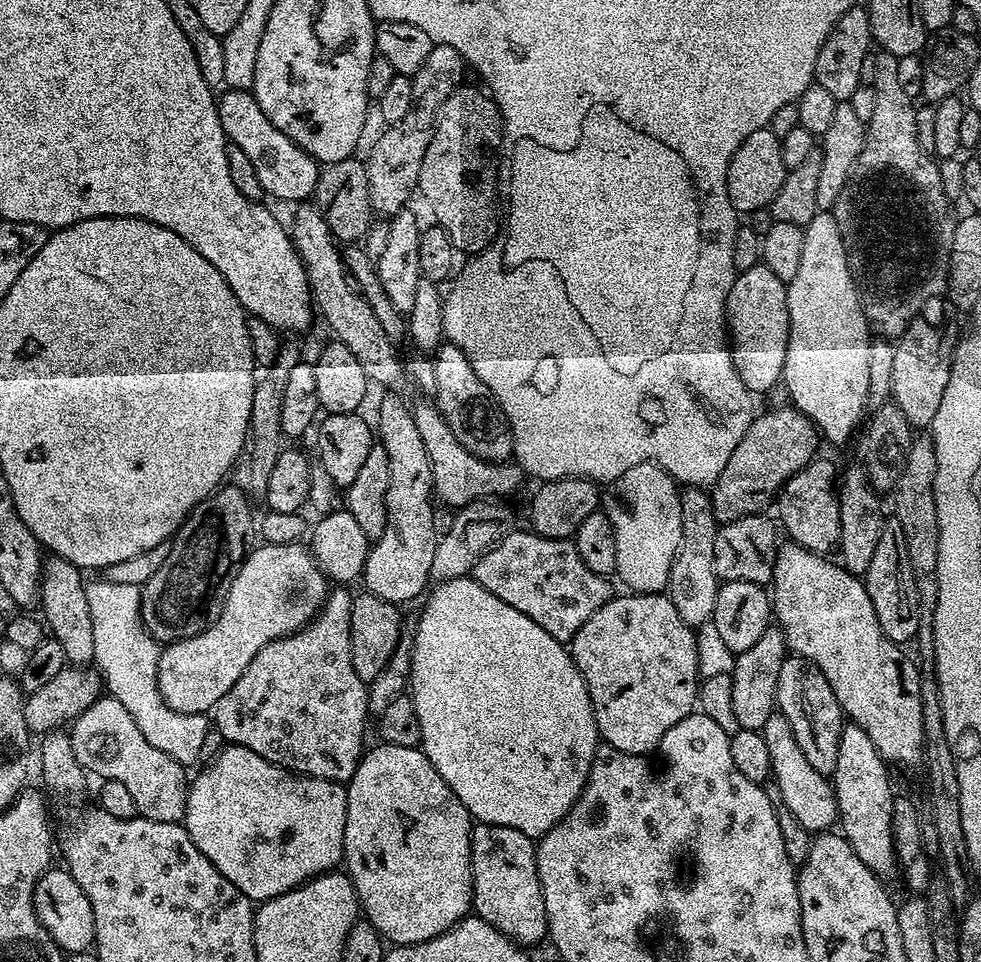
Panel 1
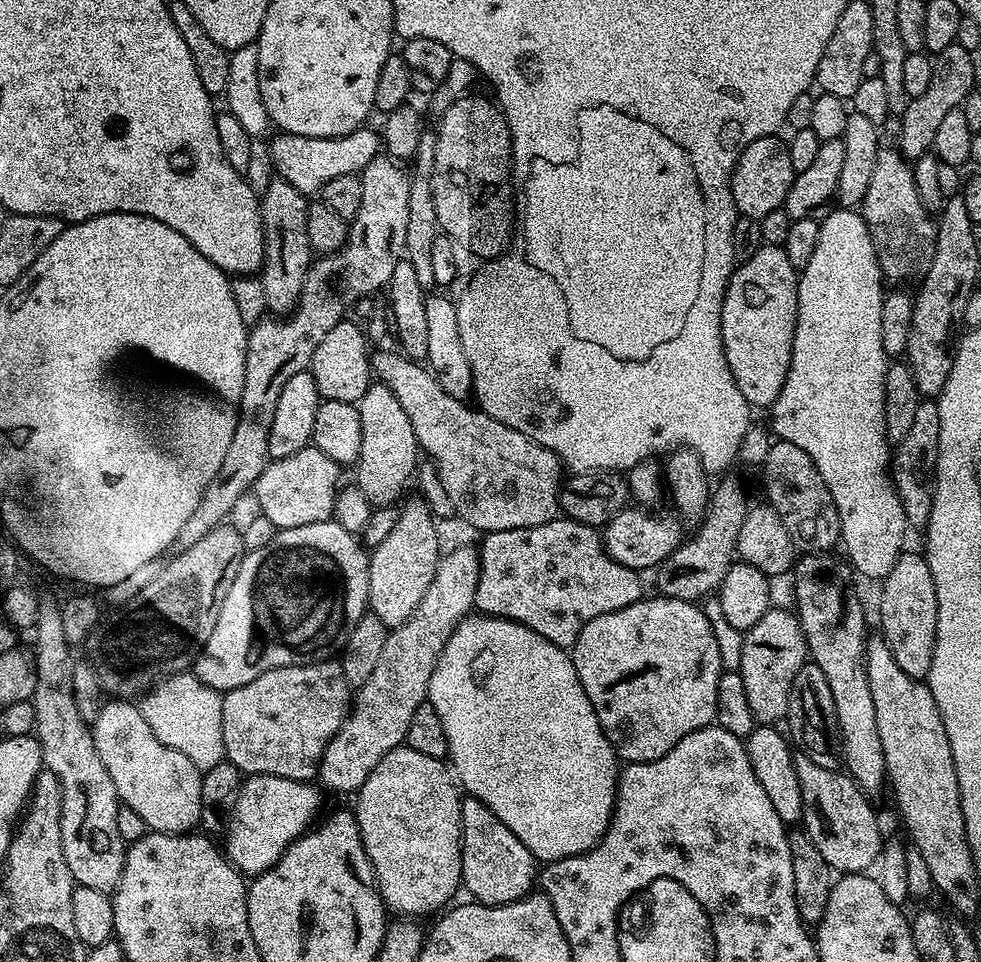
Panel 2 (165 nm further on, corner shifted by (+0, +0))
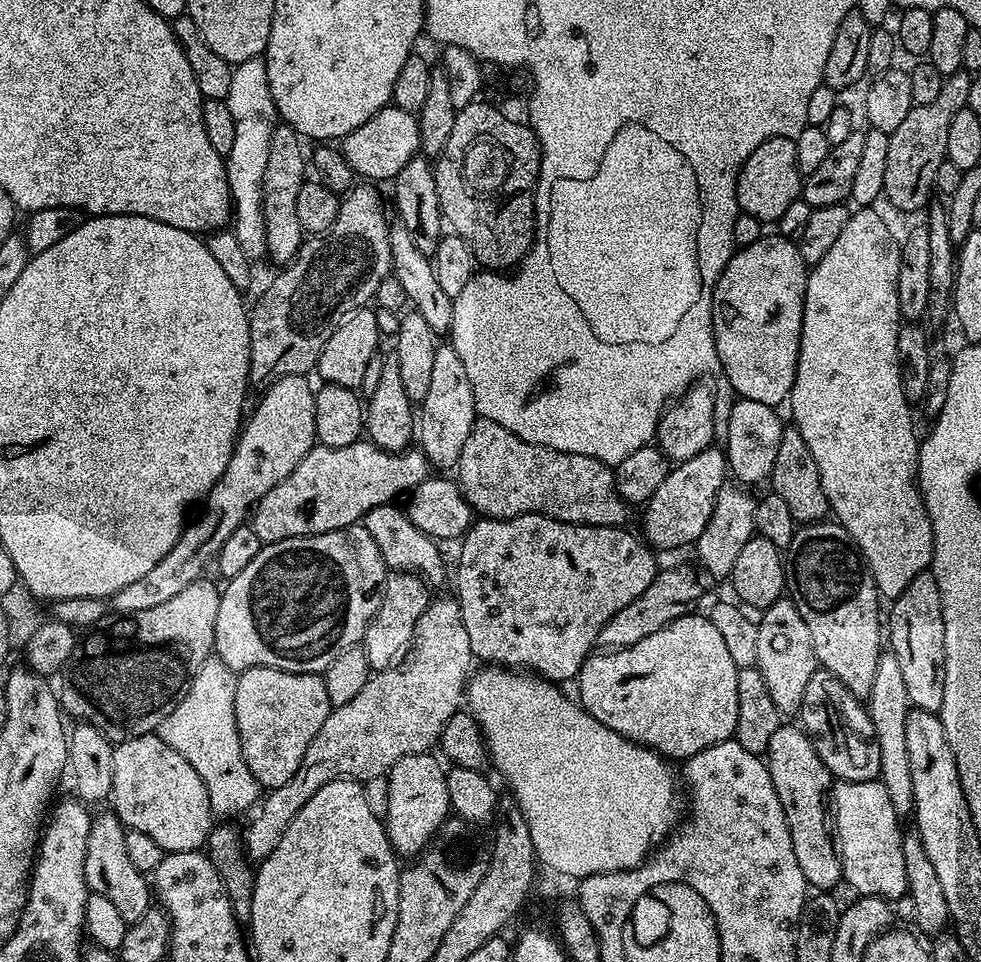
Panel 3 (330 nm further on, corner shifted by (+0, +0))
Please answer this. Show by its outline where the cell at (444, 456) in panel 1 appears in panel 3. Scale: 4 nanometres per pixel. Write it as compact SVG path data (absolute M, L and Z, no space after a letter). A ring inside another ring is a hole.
M477 419L458 463L458 483L473 513L489 520L509 520L522 514L542 514L563 524L627 525L629 505L618 494L609 465L586 454L570 454L538 446L510 434L498 422Z

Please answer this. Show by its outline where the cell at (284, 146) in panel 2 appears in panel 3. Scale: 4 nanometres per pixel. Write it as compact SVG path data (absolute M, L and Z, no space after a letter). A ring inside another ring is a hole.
M395 106L378 110L358 130L343 137L342 151L346 162L350 162L353 173L368 182L391 182L406 166L406 162L413 160L420 152L419 122L413 113Z

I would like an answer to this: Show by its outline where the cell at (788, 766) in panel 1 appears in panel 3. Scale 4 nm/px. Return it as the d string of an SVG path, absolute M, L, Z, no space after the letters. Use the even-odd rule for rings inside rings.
M879 779L833 783L830 789L830 820L834 825L836 851L840 853L843 883L848 883L857 897L879 896L887 902L894 902L907 893L901 821L894 806L890 806L886 786Z

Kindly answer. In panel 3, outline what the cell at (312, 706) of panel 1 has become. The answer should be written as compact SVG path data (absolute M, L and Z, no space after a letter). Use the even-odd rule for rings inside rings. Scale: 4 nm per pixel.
M248 668L239 673L234 690L234 718L242 746L242 758L250 766L250 774L260 783L261 789L271 790L282 786L302 766L302 758L314 742L314 734L322 730L322 722L332 713L330 694L326 694L323 675L314 672L283 672L277 668Z

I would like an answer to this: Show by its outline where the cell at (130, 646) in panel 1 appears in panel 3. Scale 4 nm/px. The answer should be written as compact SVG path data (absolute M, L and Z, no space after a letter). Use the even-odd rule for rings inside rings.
M209 658L202 662L199 672L193 676L178 706L160 723L158 735L166 746L171 746L198 770L198 778L210 794L210 806L213 813L220 818L234 818L239 812L261 799L260 783L250 774L246 758L242 758L242 746L238 738L238 726L234 718L234 690L237 673L226 662L218 658Z

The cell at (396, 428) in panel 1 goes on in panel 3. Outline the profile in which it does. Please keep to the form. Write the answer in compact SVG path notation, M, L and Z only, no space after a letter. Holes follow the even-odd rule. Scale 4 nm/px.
M392 572L382 587L382 602L368 624L362 641L373 672L385 672L387 668L394 668L403 660L414 638L414 626L418 626L418 618L422 618L430 603L429 585L413 572Z

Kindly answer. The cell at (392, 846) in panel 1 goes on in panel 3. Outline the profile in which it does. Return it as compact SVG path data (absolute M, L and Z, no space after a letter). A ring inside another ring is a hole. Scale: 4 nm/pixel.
M428 752L410 754L406 758L398 758L398 762L394 762L394 766L388 771L388 808L392 812L383 813L382 819L397 857L419 856L432 843L436 831L443 826L449 815L446 768L437 760Z

